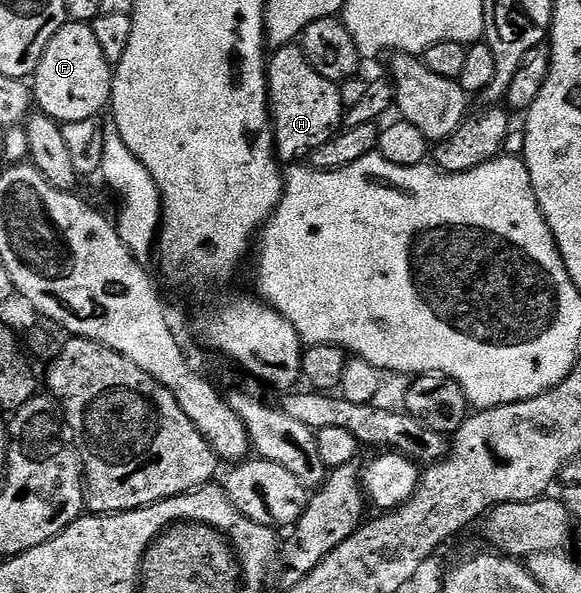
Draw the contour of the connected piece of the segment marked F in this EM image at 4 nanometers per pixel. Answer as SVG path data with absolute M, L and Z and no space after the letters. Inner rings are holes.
M69 20L54 32L50 44L46 44L46 52L42 52L42 60L30 79L30 89L39 113L50 116L55 122L90 120L111 103L113 73L113 63L102 56L91 25Z

